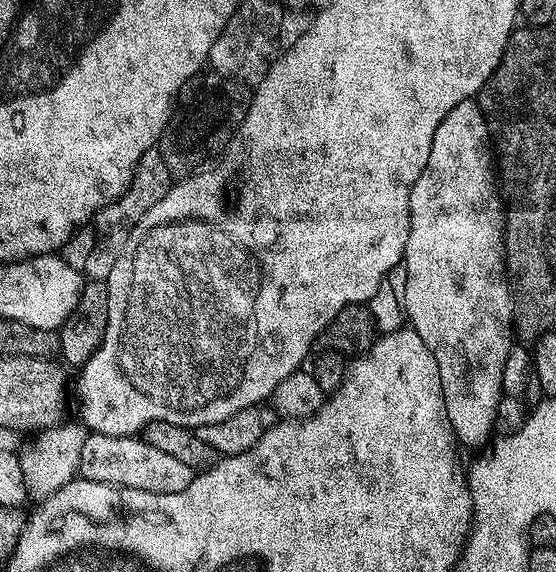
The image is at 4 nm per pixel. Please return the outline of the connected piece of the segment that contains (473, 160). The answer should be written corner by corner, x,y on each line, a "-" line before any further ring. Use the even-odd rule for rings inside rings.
475,98
462,101
446,113
442,125
438,125
438,133
434,133
434,145
430,145
430,157
426,161
426,169
414,181
410,193
410,237
406,241
406,249
402,260
404,271
404,287
402,298
404,301
404,314
411,330
426,341
430,353
434,353
434,361
438,361
438,373
442,393
446,401
446,417
450,417
450,425
456,434
456,442
461,448
489,446
494,435
494,417
498,409
498,401
502,398
502,365
506,365
506,353
514,345
514,332
512,329
512,291
508,288
506,272
504,270
504,213
502,210
502,196
499,190
494,189
494,151
490,146
488,126
479,102

